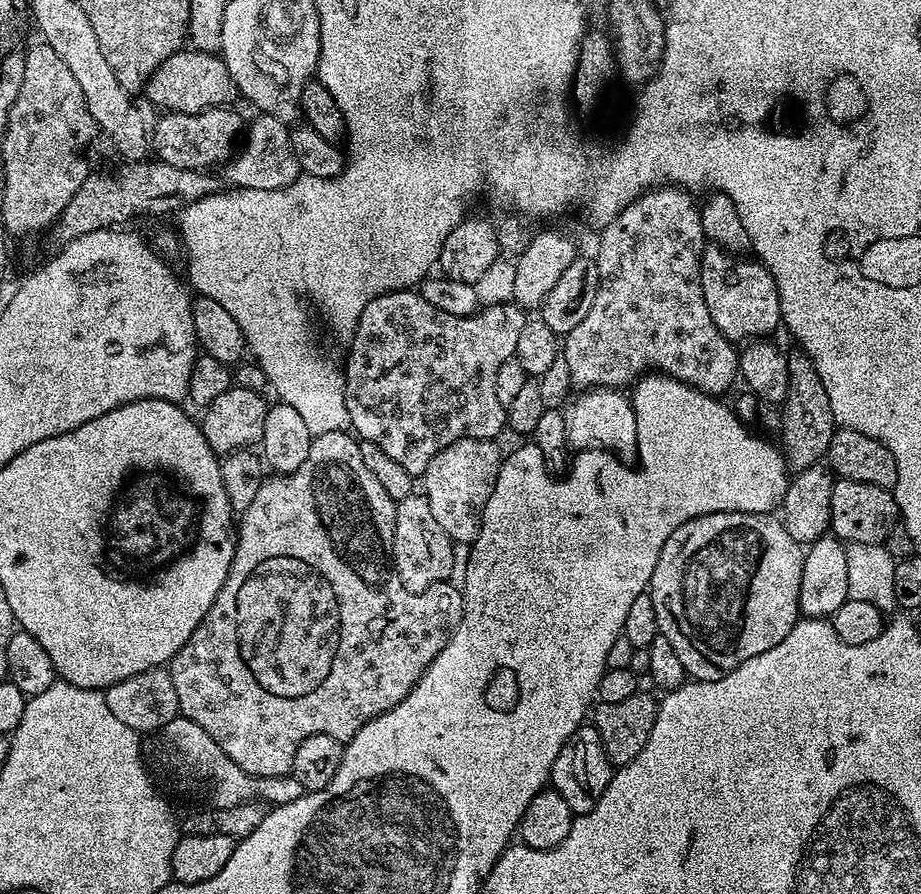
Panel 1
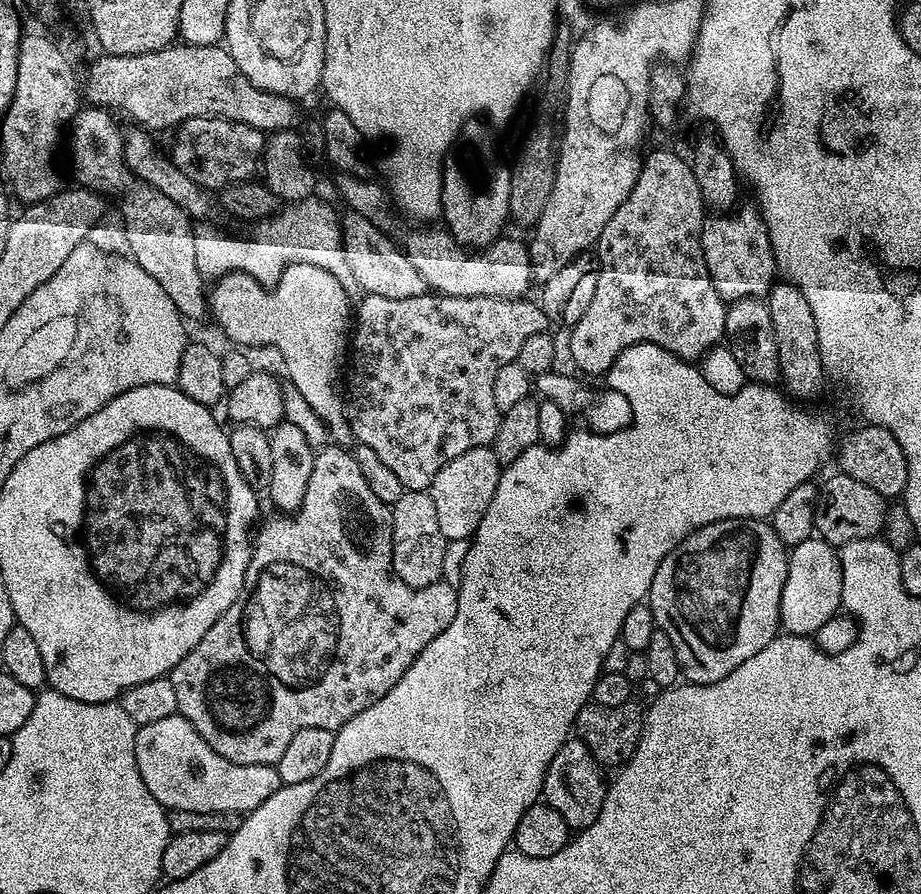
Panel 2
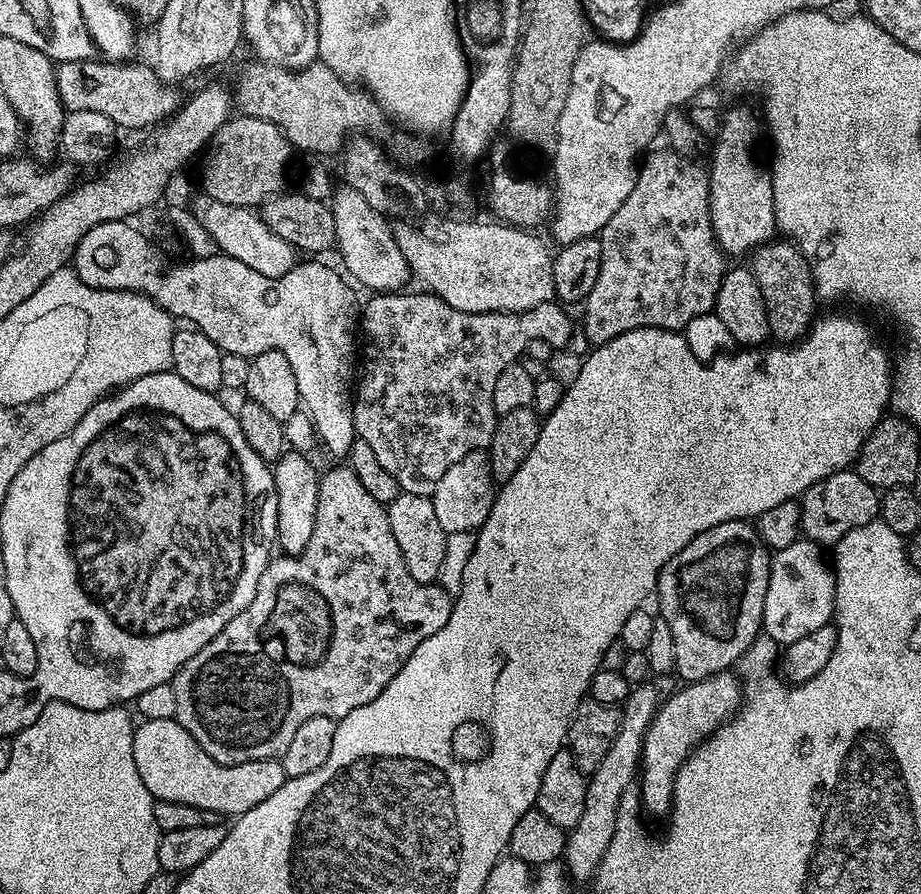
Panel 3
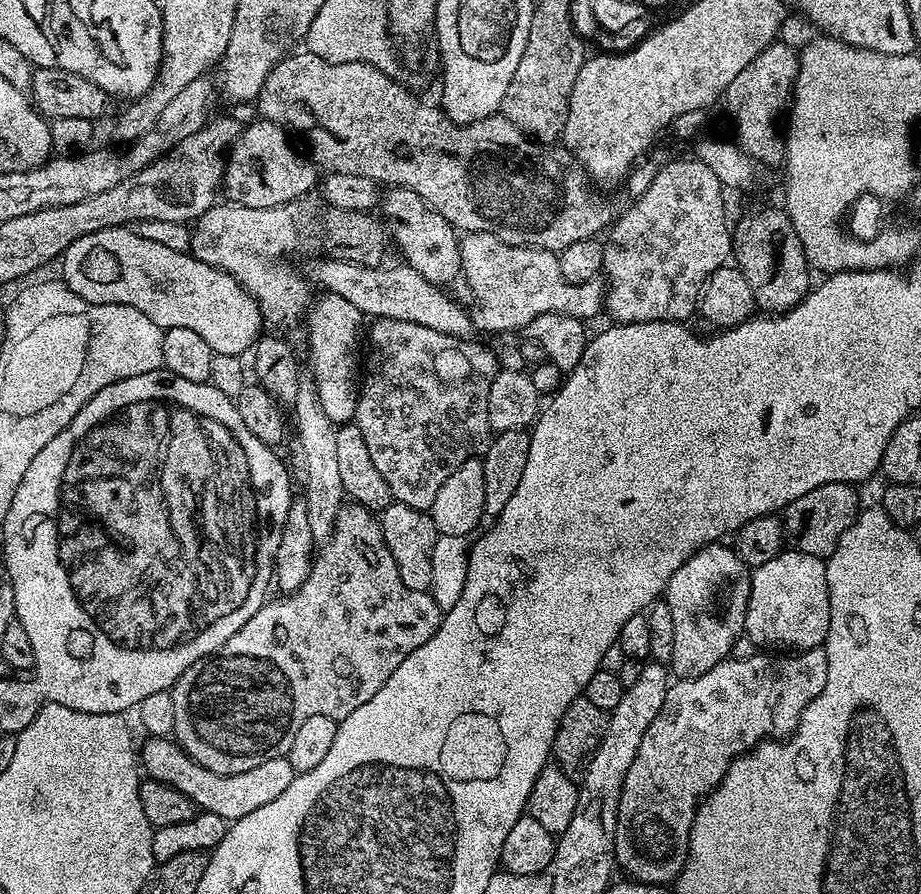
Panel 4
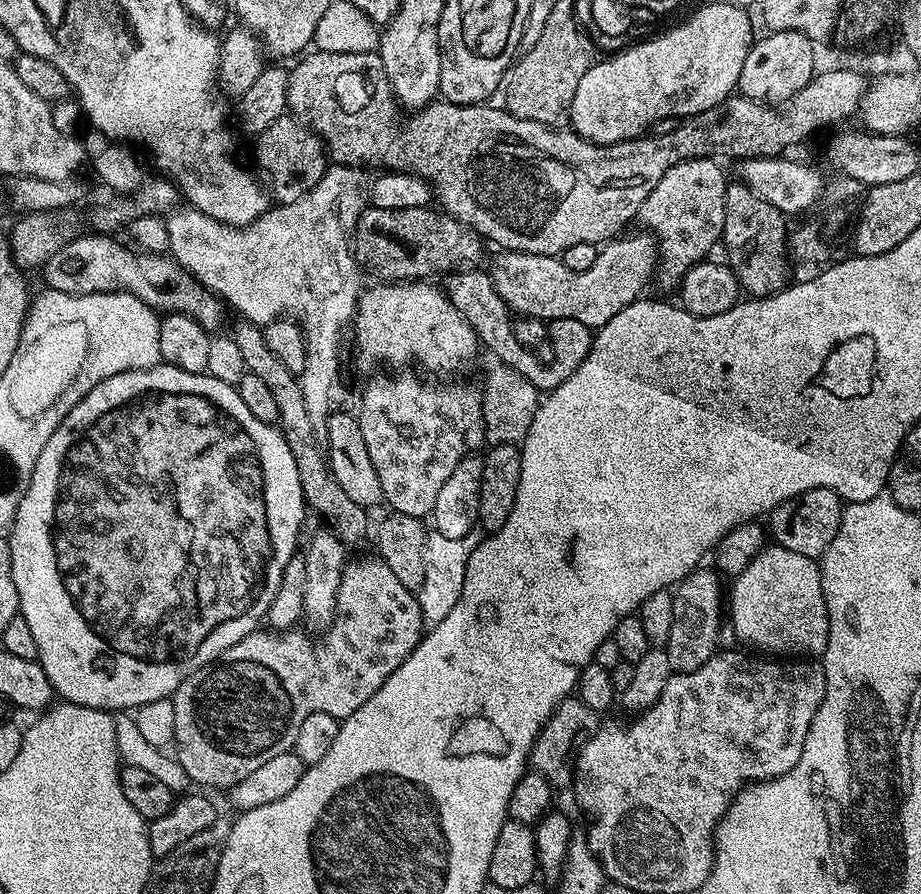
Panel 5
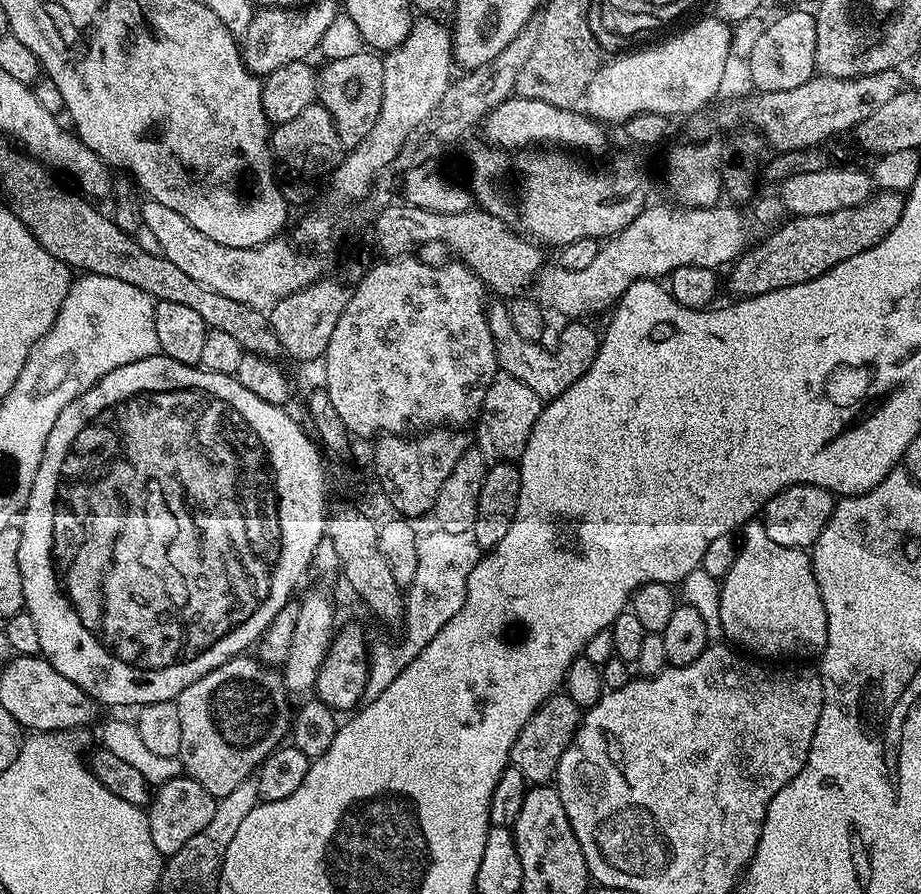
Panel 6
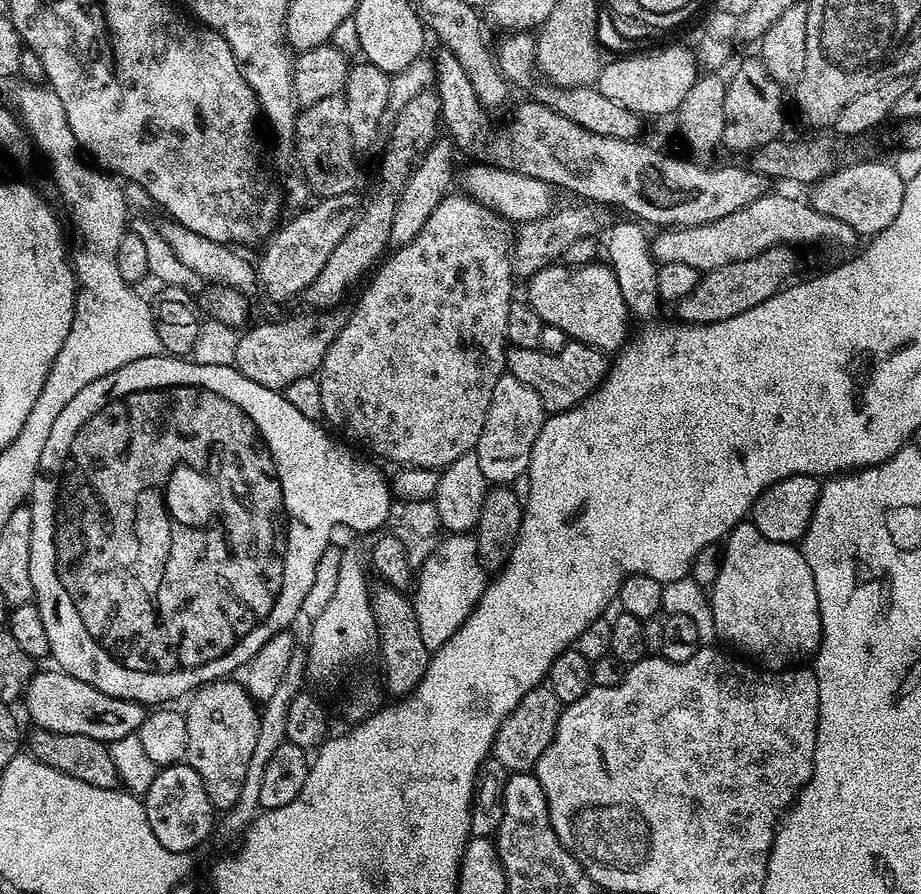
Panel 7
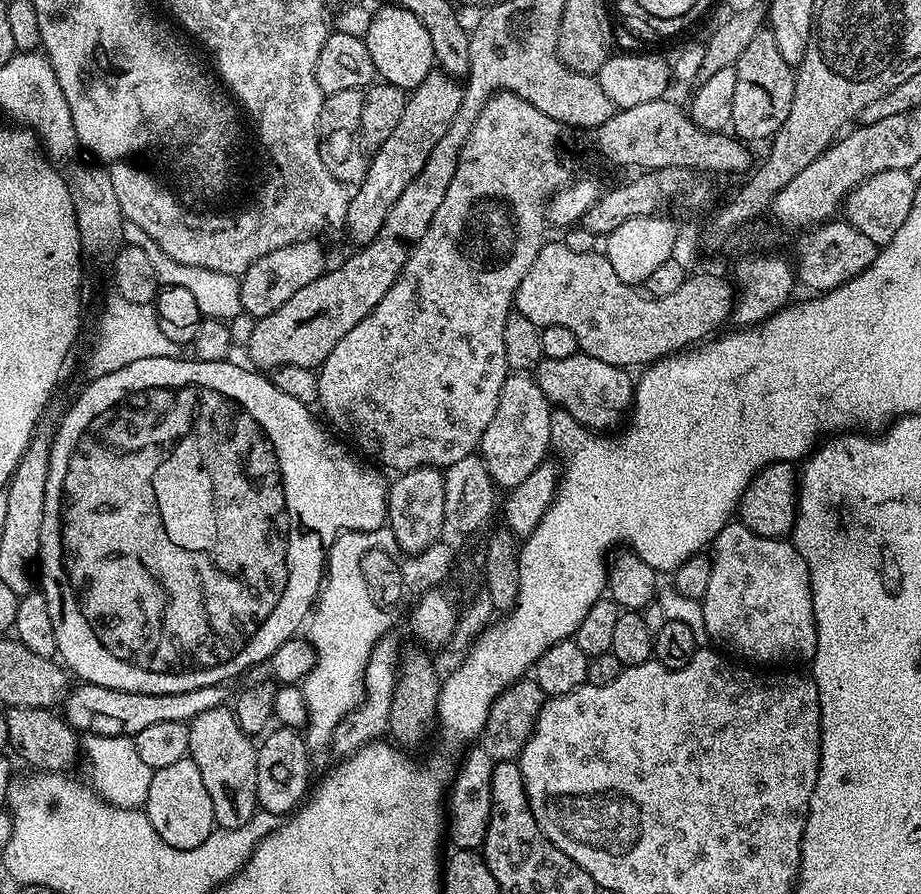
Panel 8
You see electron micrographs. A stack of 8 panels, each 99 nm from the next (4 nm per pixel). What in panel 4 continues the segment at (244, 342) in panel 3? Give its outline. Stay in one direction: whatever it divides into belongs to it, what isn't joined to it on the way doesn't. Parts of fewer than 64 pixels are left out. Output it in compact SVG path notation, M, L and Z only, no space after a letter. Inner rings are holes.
M123 226L100 229L94 234L86 234L78 238L78 242L64 251L62 265L64 264L63 283L78 298L91 304L125 304L134 306L154 326L160 329L186 326L186 330L195 330L201 338L206 338L210 350L216 354L230 354L243 357L244 351L251 349L262 335L266 317L259 302L250 292L241 286L228 272L210 266L198 258L194 258L187 251L170 249L159 242L144 238L137 230ZM330 291L311 305L312 313L308 316L308 344L312 347L312 372L310 378L316 383L318 398L326 418L339 426L347 424L355 417L356 398L358 395L358 368L356 372L356 351L362 348L362 314L358 306L352 305L338 294Z

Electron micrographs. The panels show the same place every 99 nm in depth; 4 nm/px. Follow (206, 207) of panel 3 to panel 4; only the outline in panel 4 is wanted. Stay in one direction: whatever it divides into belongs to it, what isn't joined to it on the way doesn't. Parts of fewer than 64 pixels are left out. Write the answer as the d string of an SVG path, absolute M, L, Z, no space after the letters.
M312 260L308 264L306 276L309 281L321 284L321 289L334 292L346 298L354 306L358 306L361 314L368 318L398 318L408 322L418 322L424 326L430 326L432 330L438 330L451 336L461 338L473 331L472 317L460 304L455 304L447 296L445 289L438 284L426 282L418 270L414 270L409 264L397 263L397 268L381 266L371 268L355 264L349 260Z

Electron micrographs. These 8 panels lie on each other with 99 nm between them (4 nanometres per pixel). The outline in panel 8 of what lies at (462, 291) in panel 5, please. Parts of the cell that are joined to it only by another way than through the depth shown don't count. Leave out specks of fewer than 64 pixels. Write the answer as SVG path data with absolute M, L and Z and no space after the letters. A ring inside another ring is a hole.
M578 351L570 358L541 360L534 369L536 385L549 404L563 410L589 430L616 430L632 407L634 380L629 369L619 368ZM560 407L560 408L559 408ZM624 416L624 417L623 417Z

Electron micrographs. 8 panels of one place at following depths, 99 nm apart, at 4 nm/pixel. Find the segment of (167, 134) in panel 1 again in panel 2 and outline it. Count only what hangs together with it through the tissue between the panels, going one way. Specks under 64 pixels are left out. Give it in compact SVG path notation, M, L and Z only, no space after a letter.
M199 116L178 125L174 135L176 141L172 144L170 159L199 188L222 190L227 184L253 179L261 167L266 136L254 126L223 120L220 116Z

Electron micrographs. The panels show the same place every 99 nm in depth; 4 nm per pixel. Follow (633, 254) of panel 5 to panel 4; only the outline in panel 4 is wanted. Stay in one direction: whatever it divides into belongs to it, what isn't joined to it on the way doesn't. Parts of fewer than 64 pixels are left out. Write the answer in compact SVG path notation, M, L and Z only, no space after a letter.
M470 232L460 242L460 263L462 280L468 283L472 296L476 299L476 309L471 309L472 323L484 332L516 332L527 329L538 314L557 312L563 316L573 316L588 322L604 308L605 285L599 279L587 280L581 284L562 278L560 257L544 248L531 248L527 244L507 244L489 232Z

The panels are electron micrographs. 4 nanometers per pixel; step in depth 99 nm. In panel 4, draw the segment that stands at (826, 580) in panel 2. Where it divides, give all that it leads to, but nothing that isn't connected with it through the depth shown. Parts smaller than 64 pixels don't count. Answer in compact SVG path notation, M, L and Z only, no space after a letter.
M781 550L770 562L751 569L752 585L750 602L744 615L744 636L761 644L764 650L791 650L805 652L807 648L818 648L828 639L830 630L830 594L826 582L826 563L821 557L795 550Z

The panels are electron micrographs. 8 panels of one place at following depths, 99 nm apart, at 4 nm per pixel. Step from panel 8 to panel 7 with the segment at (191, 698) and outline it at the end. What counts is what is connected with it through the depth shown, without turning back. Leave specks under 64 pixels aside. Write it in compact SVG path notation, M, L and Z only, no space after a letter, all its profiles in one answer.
M55 666L49 668L49 672L37 671L33 675L22 697L22 705L35 727L58 734L86 734L86 738L107 744L139 731L148 713L145 705L135 700L116 699L112 695L102 694L90 686L90 682L81 682Z

